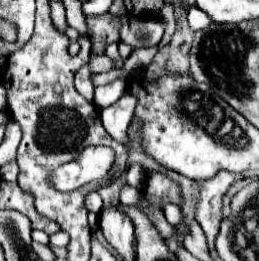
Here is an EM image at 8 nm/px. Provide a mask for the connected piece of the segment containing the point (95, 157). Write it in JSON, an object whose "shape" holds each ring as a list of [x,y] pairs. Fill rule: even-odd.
{"shape":[[[107,147],[83,149],[75,161],[65,163],[59,169],[53,169],[49,183],[59,191],[79,189],[89,181],[103,179],[113,165],[113,159],[115,159],[113,149]]]}

